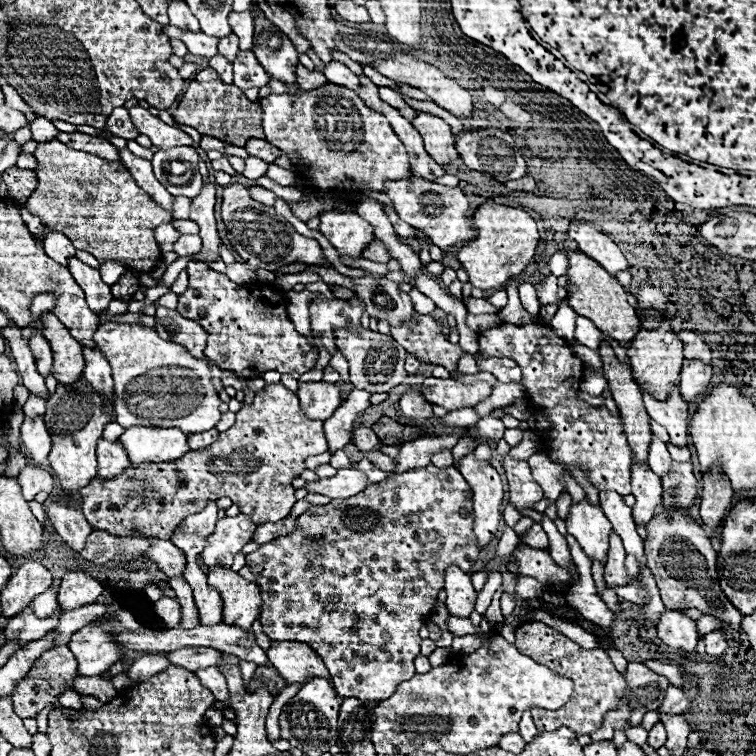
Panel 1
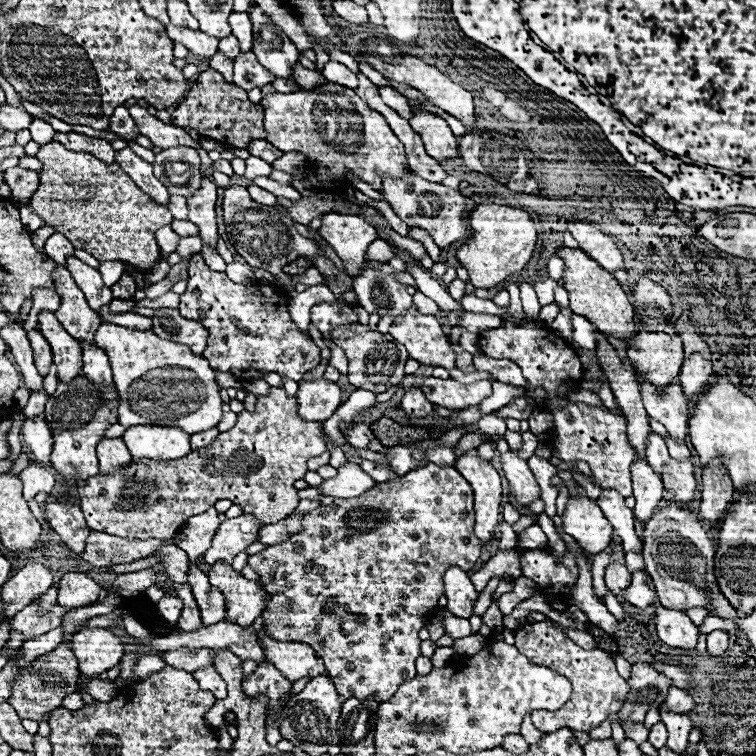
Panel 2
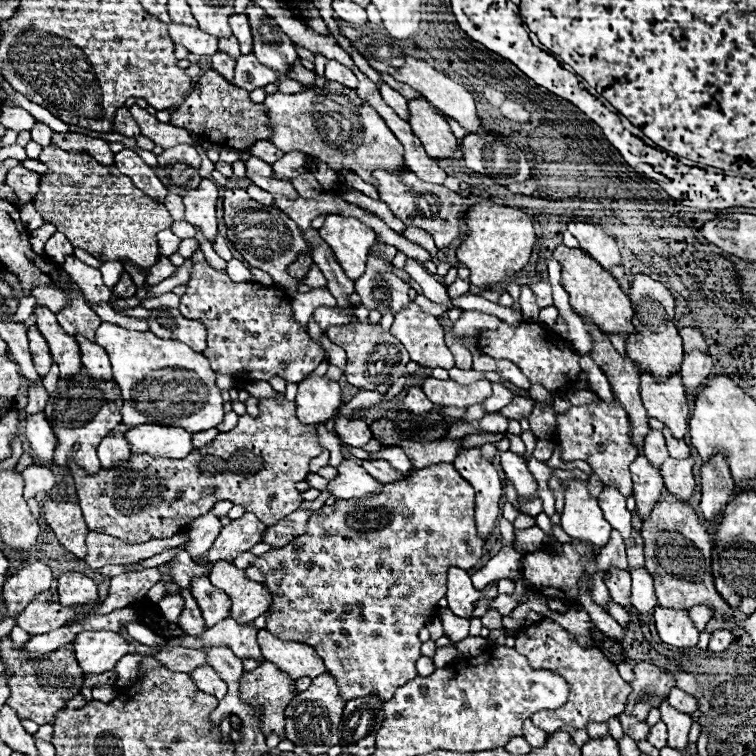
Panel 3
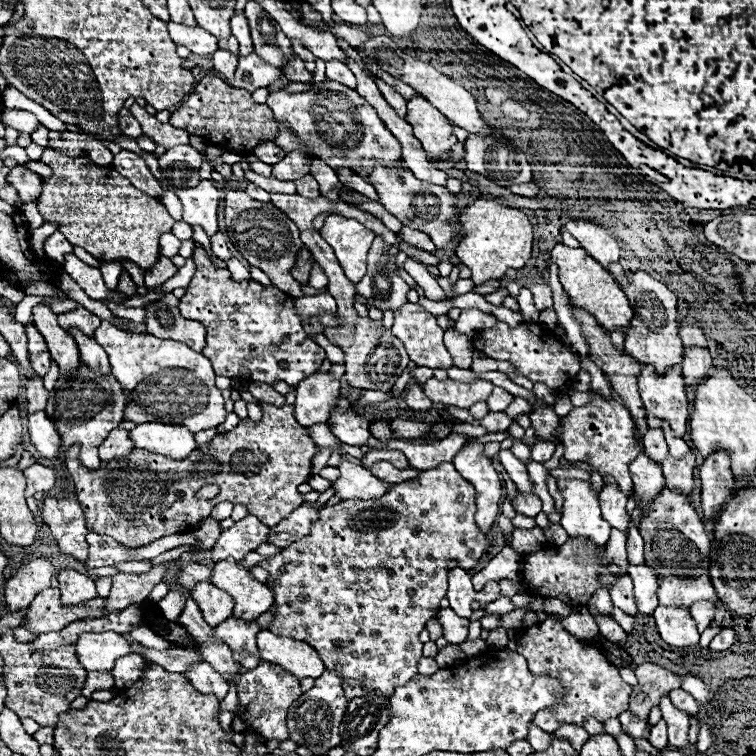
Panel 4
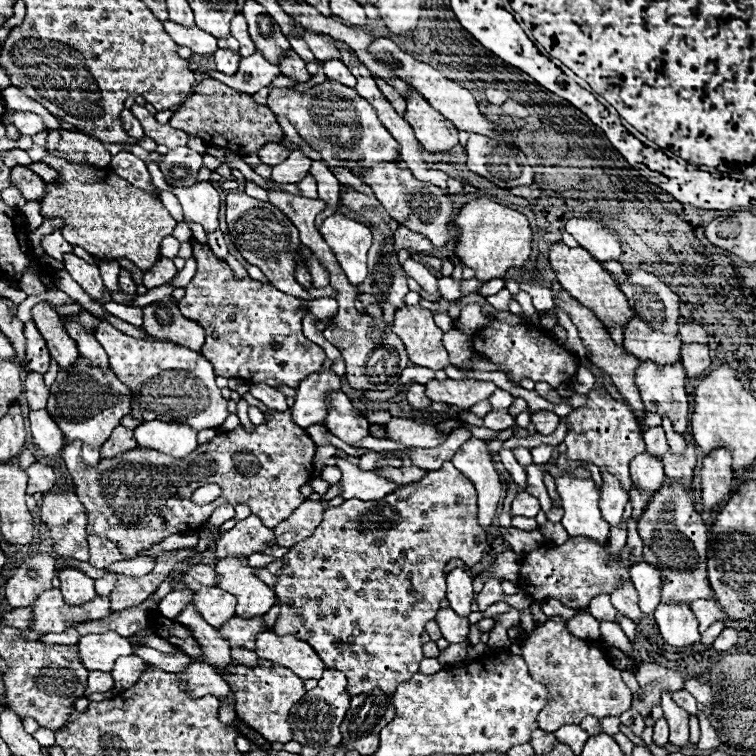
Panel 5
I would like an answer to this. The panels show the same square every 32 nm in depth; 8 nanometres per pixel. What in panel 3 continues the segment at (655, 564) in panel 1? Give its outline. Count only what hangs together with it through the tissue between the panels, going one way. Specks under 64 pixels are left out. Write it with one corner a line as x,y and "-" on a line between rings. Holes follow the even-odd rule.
662,496
662,500
658,500
658,504
654,506
650,518
642,522
642,538
646,570
654,578
660,606
688,610
698,604
708,604
714,612
720,612
724,618
736,616
736,610
732,610
716,590
710,566
712,540
706,528
702,526
700,518
688,504
680,504
680,500
672,496

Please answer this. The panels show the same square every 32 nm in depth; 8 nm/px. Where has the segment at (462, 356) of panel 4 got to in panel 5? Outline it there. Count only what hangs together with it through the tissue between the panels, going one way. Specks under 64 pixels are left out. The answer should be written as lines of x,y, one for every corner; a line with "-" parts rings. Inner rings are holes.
452,328
450,332
444,334
442,342
444,342
444,348
448,350
450,362
454,366
462,368
462,366
466,366
472,360
474,350
472,350
472,338
468,334
462,334
460,330

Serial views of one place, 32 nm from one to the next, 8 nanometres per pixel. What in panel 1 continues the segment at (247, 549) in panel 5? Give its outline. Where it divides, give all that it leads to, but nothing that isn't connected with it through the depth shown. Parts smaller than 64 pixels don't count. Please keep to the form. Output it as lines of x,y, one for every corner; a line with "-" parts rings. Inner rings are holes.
238,514
238,516
224,516
216,522
216,530
208,536
206,546
200,554
202,562
208,568
214,566
232,566
232,558
242,550
246,542
252,540
252,532
256,530
256,524
250,520
250,516

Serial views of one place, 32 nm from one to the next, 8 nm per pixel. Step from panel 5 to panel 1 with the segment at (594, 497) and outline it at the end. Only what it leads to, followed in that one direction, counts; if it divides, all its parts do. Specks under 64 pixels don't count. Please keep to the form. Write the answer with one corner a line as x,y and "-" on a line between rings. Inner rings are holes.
588,500
570,506
570,514
566,518
568,534
572,534
586,556
594,560
606,560
608,554
608,536
612,526
604,512
592,506

